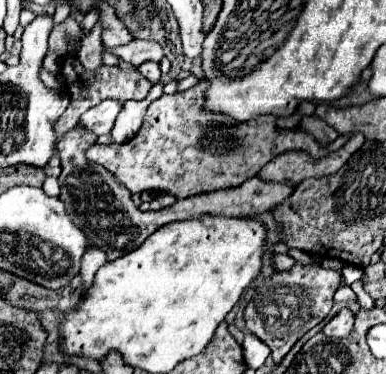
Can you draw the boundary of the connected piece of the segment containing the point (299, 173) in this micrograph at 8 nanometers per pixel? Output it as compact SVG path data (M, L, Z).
M357 132L341 150L329 154L327 158L315 160L309 154L301 152L287 152L275 156L267 166L259 170L259 178L265 182L285 182L289 186L299 186L305 178L323 178L335 174L365 142L365 136Z

